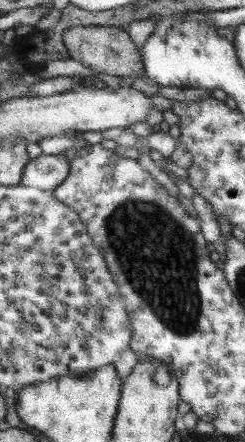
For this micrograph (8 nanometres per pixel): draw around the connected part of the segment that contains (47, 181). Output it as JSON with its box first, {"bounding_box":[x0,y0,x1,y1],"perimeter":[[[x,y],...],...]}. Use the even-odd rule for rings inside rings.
{"bounding_box":[22,155,68,191],"perimeter":[[[39,155],[29,159],[23,168],[22,184],[52,191],[68,174],[68,161],[64,155]]]}

